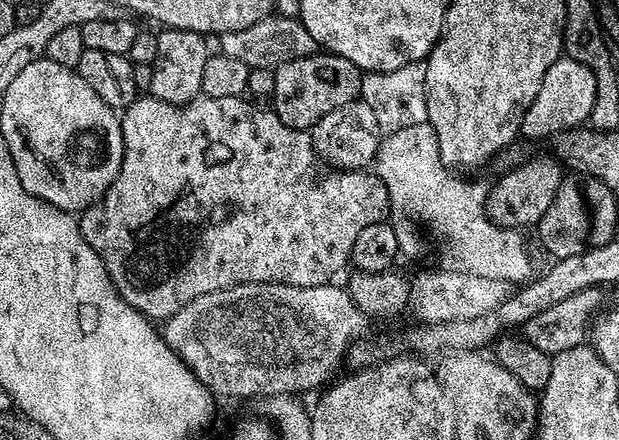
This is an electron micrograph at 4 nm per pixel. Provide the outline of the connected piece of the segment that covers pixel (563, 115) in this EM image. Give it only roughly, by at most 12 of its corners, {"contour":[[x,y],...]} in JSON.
{"contour":[[561,56],[522,119],[544,137],[583,126],[594,111],[596,70]]}

